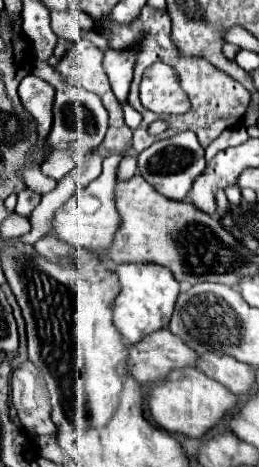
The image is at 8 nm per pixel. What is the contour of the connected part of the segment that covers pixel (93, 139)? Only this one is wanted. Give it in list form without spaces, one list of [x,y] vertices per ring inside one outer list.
[[[37,61],[33,75],[45,79],[49,85],[55,89],[55,101],[53,101],[53,127],[47,139],[49,145],[49,155],[41,163],[41,171],[53,179],[63,179],[71,169],[81,165],[85,157],[103,143],[105,133],[107,133],[107,111],[101,103],[101,99],[85,89],[77,89],[47,63],[47,61]]]

